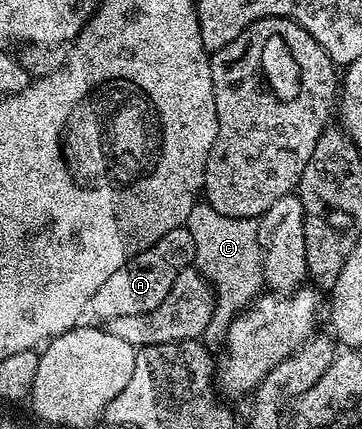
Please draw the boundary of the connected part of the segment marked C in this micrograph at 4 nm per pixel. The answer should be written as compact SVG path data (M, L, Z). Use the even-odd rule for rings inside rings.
M199 201L184 226L191 233L191 241L195 241L193 263L215 292L213 320L207 325L204 338L210 344L220 344L229 332L230 323L257 298L265 282L257 219L223 217L223 213L215 213L209 203Z

